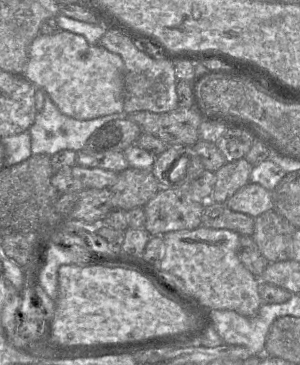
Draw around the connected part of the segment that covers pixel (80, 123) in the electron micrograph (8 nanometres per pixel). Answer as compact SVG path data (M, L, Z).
M45 91L44 96L43 109L37 112L35 120L28 130L31 138L31 152L34 155L45 154L51 157L61 150L81 151L95 131L108 122L127 116L123 111L121 114L106 115L91 120L77 120L63 114Z

